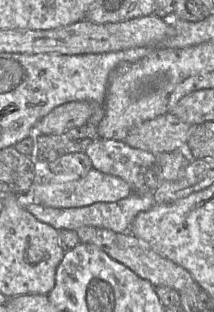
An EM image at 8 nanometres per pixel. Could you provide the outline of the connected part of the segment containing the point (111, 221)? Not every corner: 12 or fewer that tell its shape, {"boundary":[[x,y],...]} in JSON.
{"boundary":[[154,193],[116,202],[53,208],[26,201],[38,220],[59,230],[83,226],[128,232]]}

